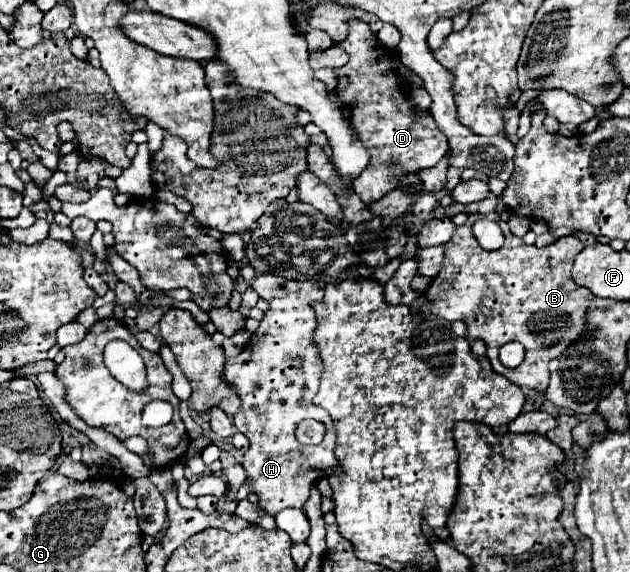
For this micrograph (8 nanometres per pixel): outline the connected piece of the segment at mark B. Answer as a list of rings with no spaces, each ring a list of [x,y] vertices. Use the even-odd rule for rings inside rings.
[[[496,212],[486,214],[486,216],[470,214],[466,224],[458,226],[454,236],[450,238],[450,242],[444,244],[446,258],[442,262],[442,268],[440,268],[438,276],[432,280],[432,284],[428,286],[428,290],[412,304],[412,308],[418,308],[422,312],[432,312],[448,322],[464,320],[468,326],[468,338],[470,340],[480,338],[486,344],[486,348],[488,348],[486,356],[490,358],[494,372],[506,376],[510,382],[514,382],[518,386],[528,386],[528,388],[544,392],[548,386],[548,362],[552,358],[562,356],[566,352],[566,346],[570,346],[578,338],[582,338],[582,334],[586,332],[586,310],[590,306],[590,300],[596,298],[590,290],[576,286],[570,276],[570,262],[574,262],[574,254],[578,254],[584,248],[584,244],[580,240],[576,240],[574,236],[564,236],[544,248],[538,248],[534,244],[526,246],[522,242],[522,238],[514,236],[510,232],[508,224],[502,222],[504,246],[498,250],[484,250],[484,248],[480,248],[480,244],[476,242],[476,238],[472,234],[472,224],[478,218],[496,220],[500,224],[500,216]],[[506,342],[520,342],[526,348],[524,362],[516,368],[506,368],[498,360],[498,350]]]

